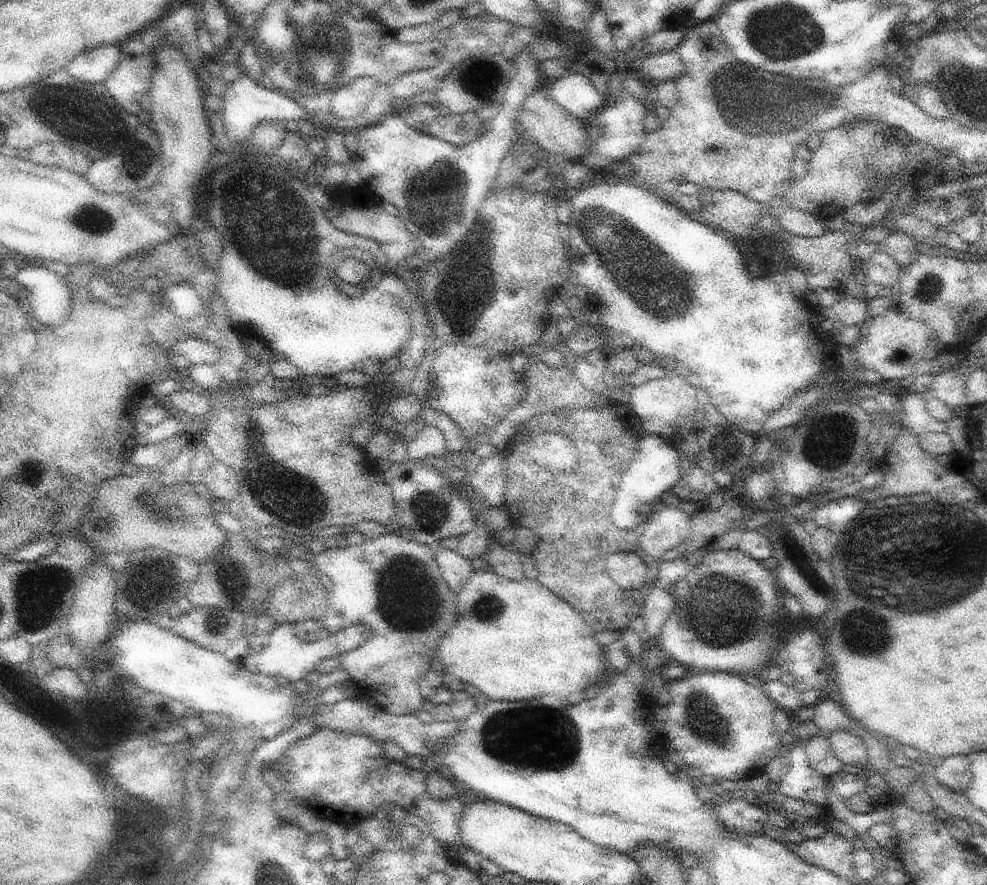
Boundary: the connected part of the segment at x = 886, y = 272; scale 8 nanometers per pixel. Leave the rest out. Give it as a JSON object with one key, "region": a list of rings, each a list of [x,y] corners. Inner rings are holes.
{"region":[[[877,250],[877,252],[869,258],[869,262],[859,268],[859,276],[861,276],[861,280],[865,280],[865,282],[873,282],[873,284],[885,286],[887,290],[893,292],[893,286],[895,286],[895,282],[899,280],[901,270],[903,270],[903,268],[899,268],[897,262],[895,262],[891,256],[887,256],[887,254],[883,254],[881,250]]]}

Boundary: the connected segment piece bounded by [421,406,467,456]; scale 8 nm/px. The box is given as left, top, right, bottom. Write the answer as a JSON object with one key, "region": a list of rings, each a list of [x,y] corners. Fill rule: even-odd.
{"region":[[[429,406],[423,408],[423,416],[421,416],[421,426],[429,426],[435,428],[441,438],[445,440],[445,448],[447,448],[447,456],[455,454],[455,452],[463,452],[465,446],[465,436],[461,434],[461,430],[457,428],[457,424],[453,422],[453,418],[449,418],[443,412],[437,412]]]}

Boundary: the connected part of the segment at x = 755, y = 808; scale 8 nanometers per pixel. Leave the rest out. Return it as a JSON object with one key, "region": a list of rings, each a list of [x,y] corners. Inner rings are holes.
{"region":[[[739,796],[713,806],[713,810],[717,812],[717,818],[735,834],[763,834],[767,812],[761,810],[761,806],[761,798],[753,802]]]}

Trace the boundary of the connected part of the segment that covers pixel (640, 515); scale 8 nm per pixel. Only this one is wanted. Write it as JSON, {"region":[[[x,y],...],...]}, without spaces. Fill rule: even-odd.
{"region":[[[643,434],[639,442],[639,450],[629,464],[627,472],[623,474],[623,480],[617,488],[617,498],[613,504],[613,524],[617,528],[639,528],[647,522],[647,516],[653,512],[653,504],[673,488],[673,484],[679,480],[679,458],[683,458],[683,448],[667,444],[663,438]]]}

